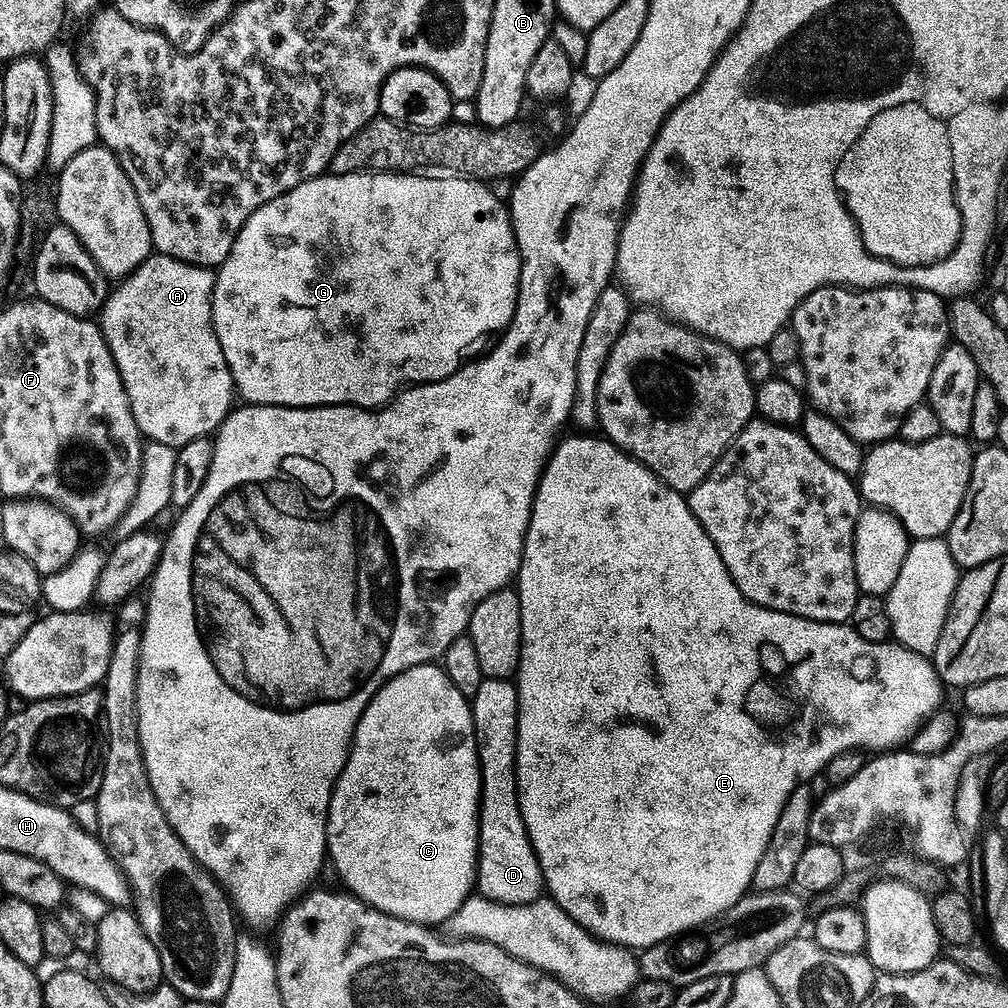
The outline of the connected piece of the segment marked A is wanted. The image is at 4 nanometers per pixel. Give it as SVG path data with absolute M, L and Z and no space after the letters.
M153 254L144 260L133 272L119 281L120 284L111 289L108 298L104 302L102 311L98 316L98 323L101 332L104 333L104 340L108 344L110 354L116 363L118 374L122 378L122 386L126 390L128 405L132 411L132 417L140 430L141 437L147 438L154 444L165 444L171 448L181 448L186 442L190 442L199 436L208 436L215 433L220 427L225 416L233 411L232 396L234 400L234 385L232 375L226 366L226 358L222 354L222 346L216 337L216 331L212 325L212 287L216 281L213 269L201 268L198 264L187 264L181 260L175 260L173 256L162 256Z

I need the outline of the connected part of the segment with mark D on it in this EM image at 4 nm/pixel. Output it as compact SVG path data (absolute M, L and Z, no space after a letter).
M511 679L489 680L478 686L471 696L472 722L476 731L476 753L480 759L480 847L476 857L475 887L479 895L497 900L500 904L533 904L545 891L540 863L532 849L526 826L518 806L516 793L516 685Z

